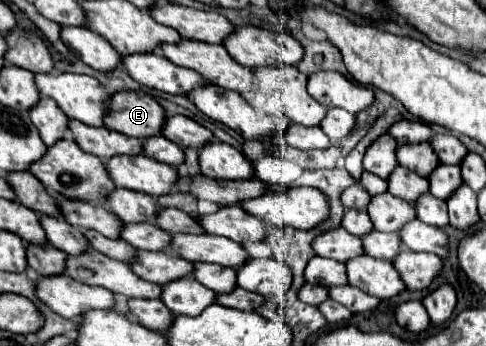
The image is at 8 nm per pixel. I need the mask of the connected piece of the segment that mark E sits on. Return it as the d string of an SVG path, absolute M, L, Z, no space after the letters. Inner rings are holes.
M120 91L110 97L110 115L106 127L128 137L148 139L160 135L166 121L166 113L160 103L136 91Z

